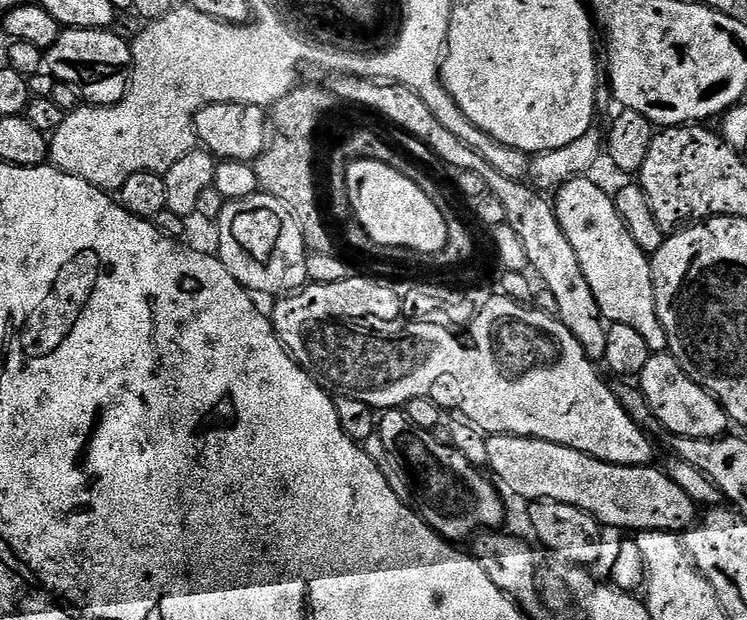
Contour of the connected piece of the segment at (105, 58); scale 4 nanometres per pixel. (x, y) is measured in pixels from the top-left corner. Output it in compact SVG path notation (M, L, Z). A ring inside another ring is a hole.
M70 28L44 52L47 71L59 83L74 86L81 101L92 106L117 104L128 93L128 78L132 71L131 43L106 28Z

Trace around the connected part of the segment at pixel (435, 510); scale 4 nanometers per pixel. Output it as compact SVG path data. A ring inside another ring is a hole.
M388 410L379 417L378 433L386 450L396 456L407 472L408 484L412 488L411 503L439 536L449 542L467 541L481 530L501 527L499 524L504 520L501 489L491 480L492 485L483 476L484 472L472 465L452 444L438 442L431 431L414 428L400 410Z

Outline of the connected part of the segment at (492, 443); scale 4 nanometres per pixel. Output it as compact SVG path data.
M493 433L486 444L487 465L498 476L497 481L526 502L550 500L574 505L590 513L604 528L629 528L632 534L683 534L697 523L698 505L668 477L667 471L659 472L656 466L635 468L602 462L573 448L530 436Z

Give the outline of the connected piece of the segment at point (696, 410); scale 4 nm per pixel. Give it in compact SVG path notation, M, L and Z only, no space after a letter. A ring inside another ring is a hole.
M657 352L649 358L638 377L638 387L665 433L687 436L690 440L714 440L729 431L730 421L724 407L705 388L698 386L698 382L686 375L682 366L668 352Z

